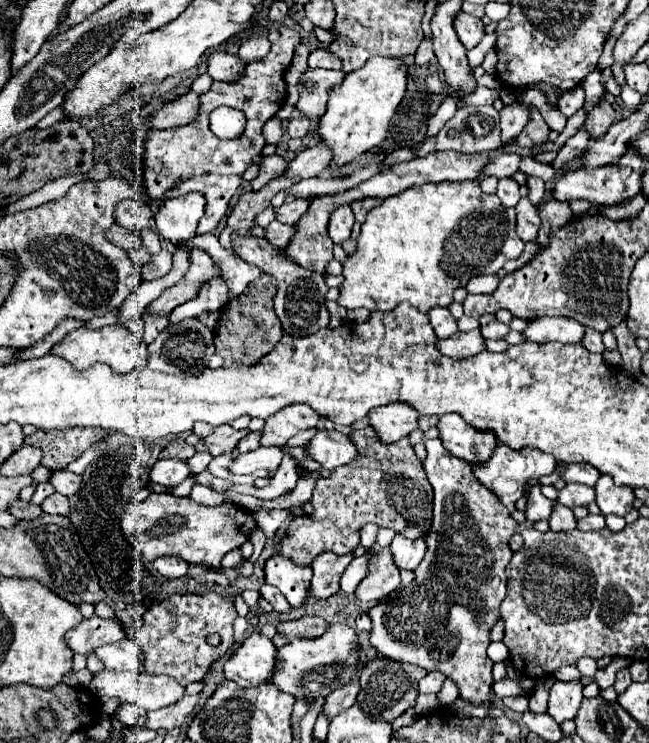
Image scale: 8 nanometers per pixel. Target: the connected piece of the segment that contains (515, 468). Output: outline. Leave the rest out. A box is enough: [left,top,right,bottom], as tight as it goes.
[474,443,556,511]

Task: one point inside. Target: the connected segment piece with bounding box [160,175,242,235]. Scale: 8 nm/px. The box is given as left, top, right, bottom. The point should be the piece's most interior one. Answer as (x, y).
(218, 191)

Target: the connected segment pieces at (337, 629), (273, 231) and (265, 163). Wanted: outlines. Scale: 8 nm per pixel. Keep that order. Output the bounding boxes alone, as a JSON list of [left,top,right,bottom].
[[268,623,360,699],[264,221,292,247],[250,155,286,191]]

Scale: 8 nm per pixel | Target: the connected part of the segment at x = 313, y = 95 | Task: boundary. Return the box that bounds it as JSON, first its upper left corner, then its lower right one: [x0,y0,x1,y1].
[296,69,344,119]

